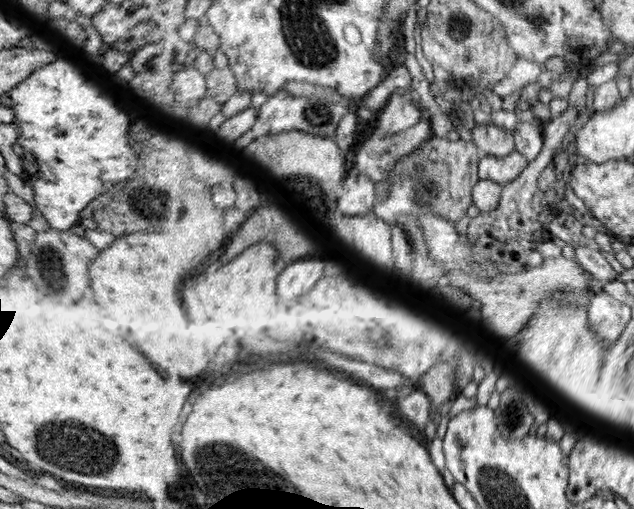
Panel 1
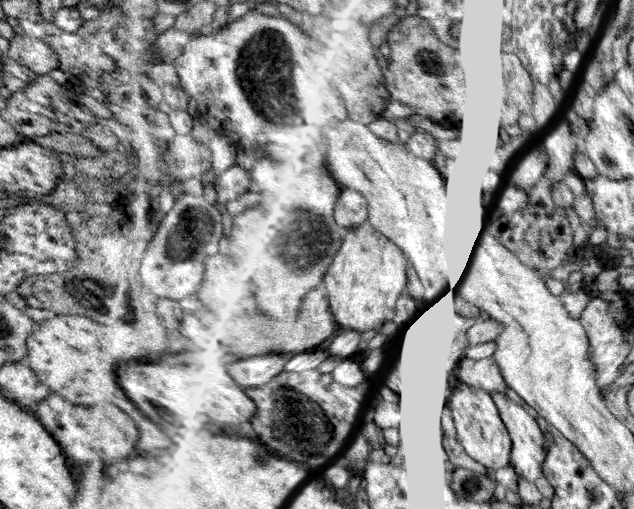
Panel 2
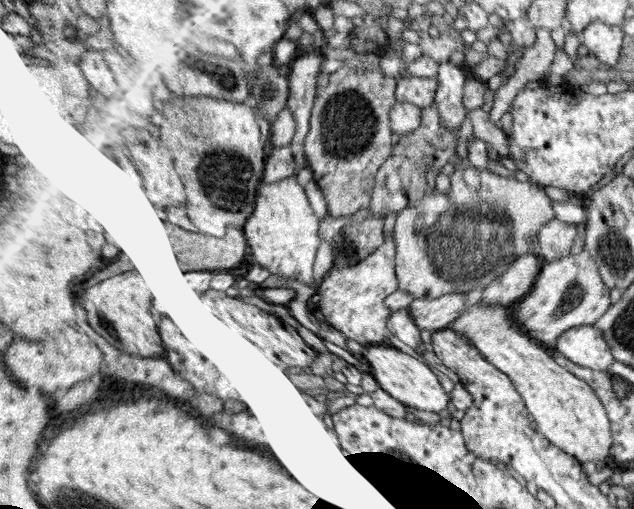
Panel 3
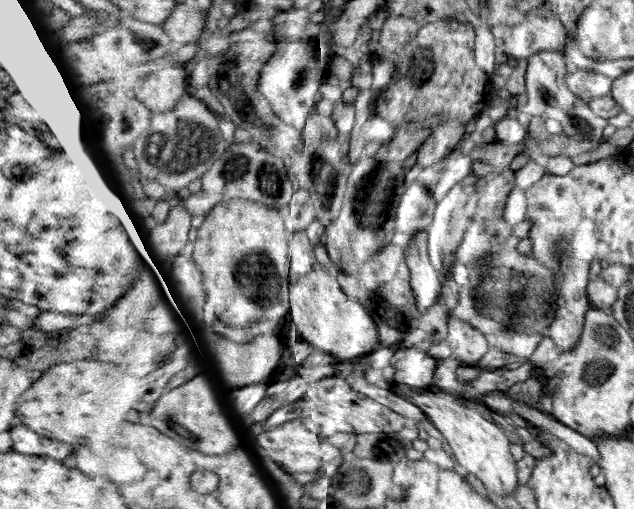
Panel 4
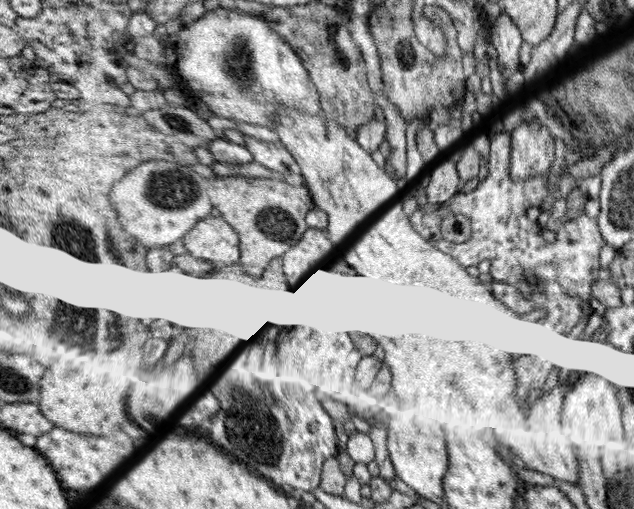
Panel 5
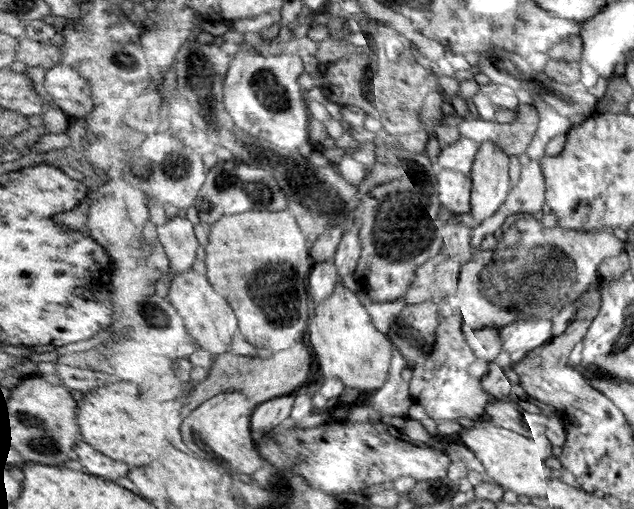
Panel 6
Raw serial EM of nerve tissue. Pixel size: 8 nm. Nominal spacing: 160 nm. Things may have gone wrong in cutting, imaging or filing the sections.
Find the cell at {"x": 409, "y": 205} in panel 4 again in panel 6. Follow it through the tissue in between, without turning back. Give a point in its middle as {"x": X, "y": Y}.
{"x": 456, "y": 188}

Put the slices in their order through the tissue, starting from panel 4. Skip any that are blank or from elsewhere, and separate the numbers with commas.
4, 6, 3, 1, 2, 5

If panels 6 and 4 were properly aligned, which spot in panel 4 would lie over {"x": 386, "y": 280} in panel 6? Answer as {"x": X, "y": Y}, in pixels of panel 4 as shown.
{"x": 360, "y": 254}

